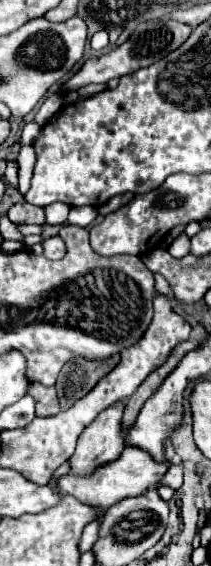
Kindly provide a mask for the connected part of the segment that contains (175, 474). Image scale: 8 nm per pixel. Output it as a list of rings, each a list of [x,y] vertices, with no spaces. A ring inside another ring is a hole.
[[[173,464],[173,466],[169,468],[169,472],[163,476],[163,480],[157,482],[155,486],[151,486],[151,488],[169,486],[169,488],[177,490],[177,488],[181,488],[181,484],[183,484],[183,466],[181,466],[181,464]]]

